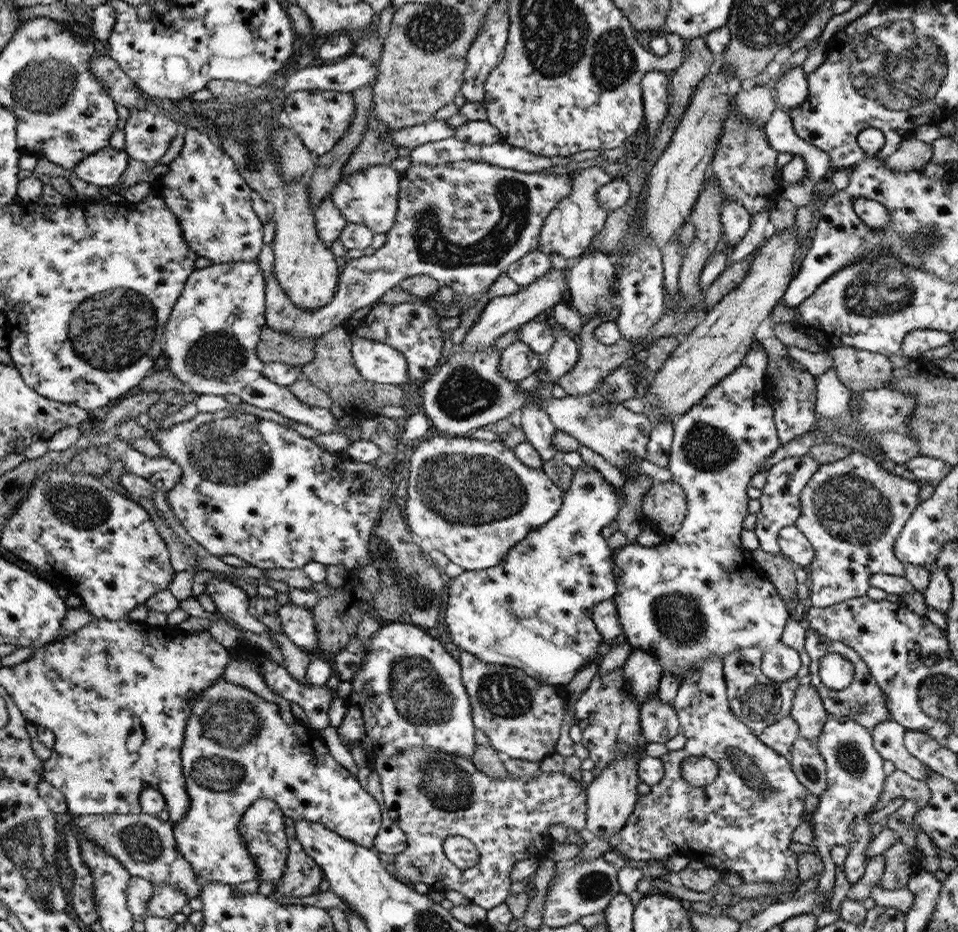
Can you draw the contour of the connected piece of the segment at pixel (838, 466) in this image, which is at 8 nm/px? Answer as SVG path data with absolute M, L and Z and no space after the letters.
M853 451L848 456L841 458L841 460L836 460L830 464L820 465L818 471L816 471L812 478L808 481L808 484L802 489L801 492L801 515L798 517L798 520L795 522L795 525L801 530L802 534L808 538L812 548L814 548L814 559L812 563L808 566L808 584L810 590L810 600L809 606L826 608L834 604L838 604L843 600L848 600L850 598L864 596L868 588L870 588L870 576L878 574L878 572L891 574L894 576L906 576L904 572L904 563L898 558L896 558L894 552L894 543L896 538L900 536L902 529L904 528L906 521L910 518L910 515L914 512L914 509L918 506L918 483L913 481L908 481L902 479L894 473L890 473L888 467L885 464L878 464L871 457L864 455L863 453Z

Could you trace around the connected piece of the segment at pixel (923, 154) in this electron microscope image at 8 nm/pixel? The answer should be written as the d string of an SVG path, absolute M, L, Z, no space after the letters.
M914 138L900 139L899 148L884 159L887 168L895 172L923 170L932 158L932 143L918 141Z

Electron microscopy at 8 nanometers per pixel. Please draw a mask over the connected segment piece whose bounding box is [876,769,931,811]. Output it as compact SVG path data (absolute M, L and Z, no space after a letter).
M896 769L886 777L883 788L876 802L876 811L882 810L886 804L890 804L896 798L915 800L918 809L926 808L931 798L931 791L926 783L919 782L902 770Z

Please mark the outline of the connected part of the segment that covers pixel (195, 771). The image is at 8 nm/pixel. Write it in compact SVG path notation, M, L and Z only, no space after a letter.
M222 677L220 680L216 680L205 692L199 694L199 696L192 701L189 711L189 720L186 722L185 736L185 742L182 743L181 748L181 764L184 765L187 792L189 792L189 796L191 797L191 803L189 812L186 812L186 816L184 816L180 822L174 822L173 828L174 832L176 832L178 851L182 852L182 855L186 856L186 859L190 860L190 863L193 864L200 888L208 885L210 881L220 881L220 883L231 885L242 884L242 882L248 880L258 880L258 864L254 861L254 857L250 855L248 845L244 843L244 837L242 837L238 828L244 819L245 812L249 810L249 807L254 802L261 798L268 798L277 802L276 804L286 813L286 816L289 816L294 821L306 820L306 822L323 824L332 832L345 837L346 840L354 841L354 844L359 844L369 849L372 849L372 846L374 846L374 838L376 838L378 830L380 830L381 827L382 812L378 802L362 788L358 780L356 780L346 768L342 768L342 766L330 756L330 752L328 752L328 748L326 748L326 744L324 744L324 740L322 740L322 736L317 729L312 729L298 719L296 719L293 724L289 724L289 722L283 720L281 710L279 710L277 704L266 701L265 698L261 698L259 694L255 694L251 692L251 690L247 690L238 684L227 682Z

